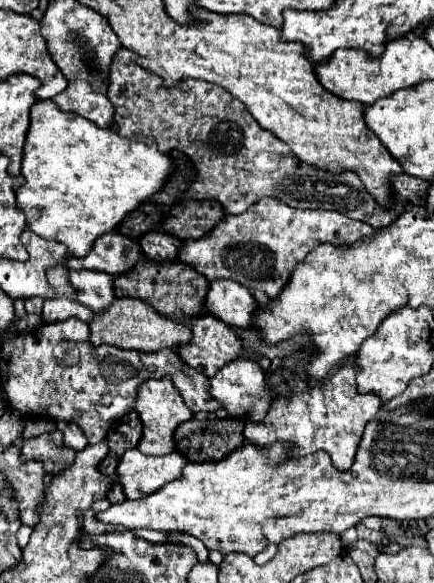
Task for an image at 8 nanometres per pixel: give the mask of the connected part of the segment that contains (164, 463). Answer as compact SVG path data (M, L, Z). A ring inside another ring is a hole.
M137 448L127 450L117 466L125 498L141 498L181 476L187 458L181 452L167 456L145 456Z

